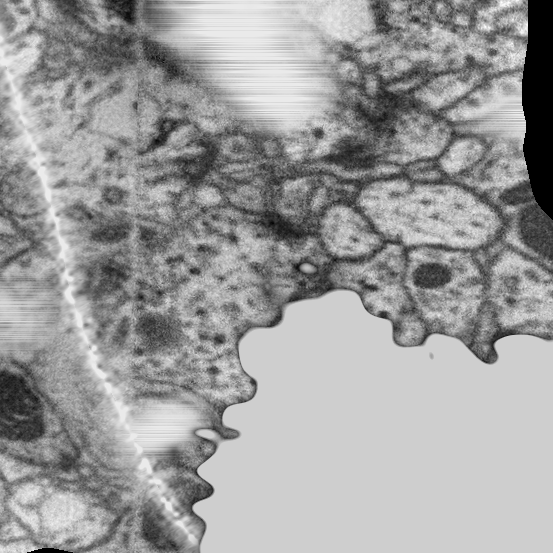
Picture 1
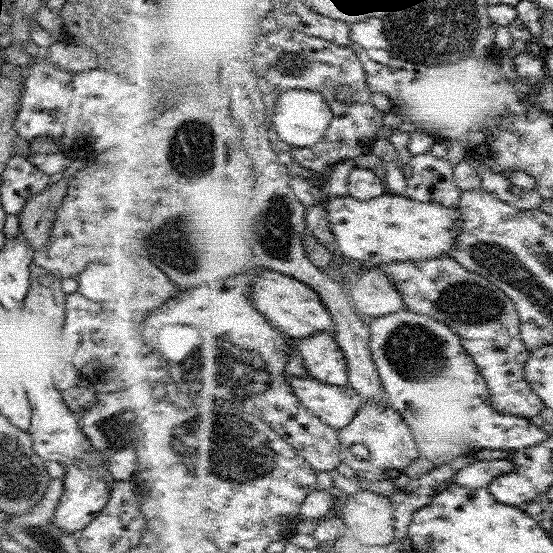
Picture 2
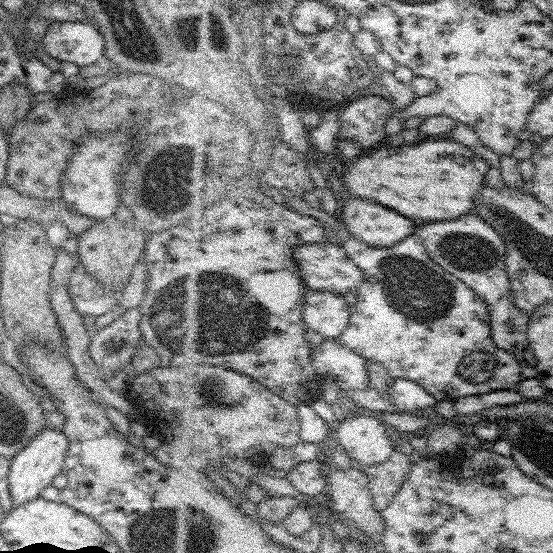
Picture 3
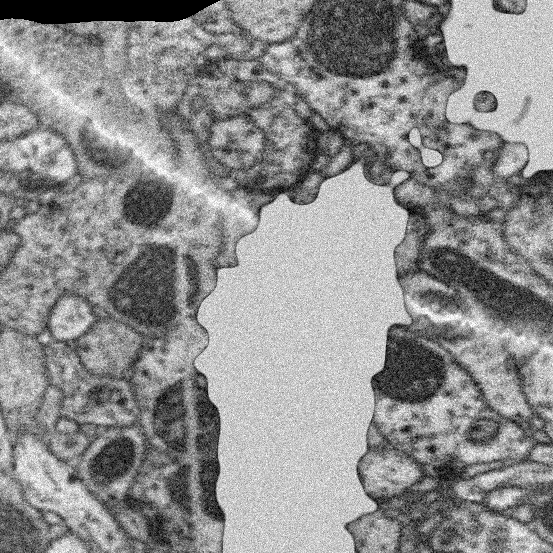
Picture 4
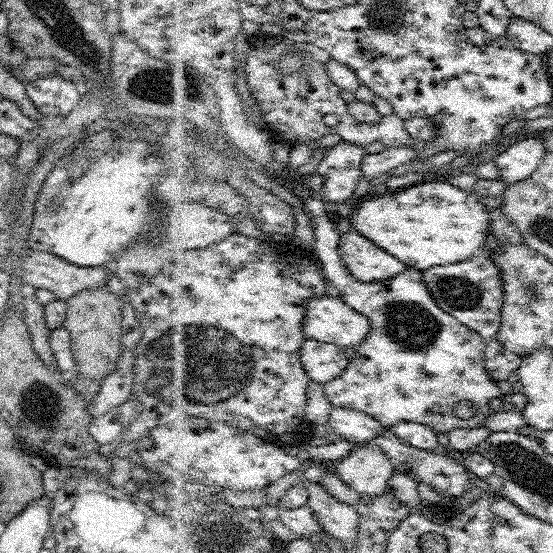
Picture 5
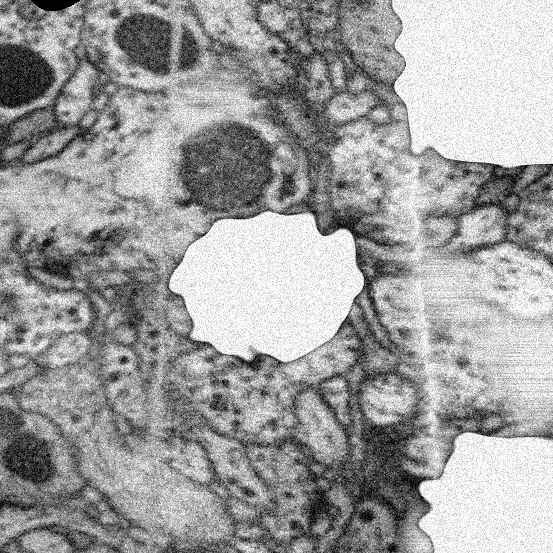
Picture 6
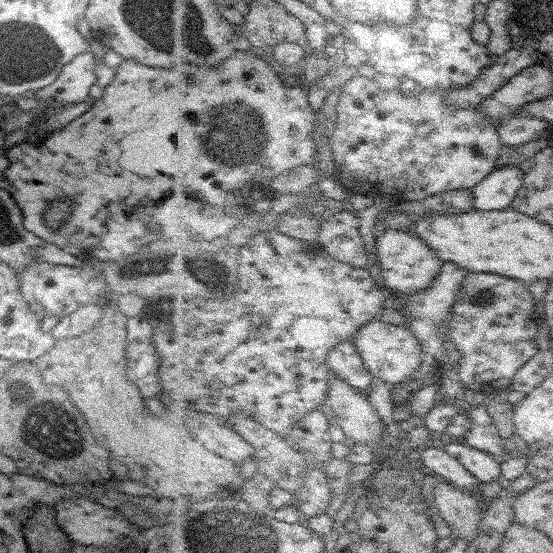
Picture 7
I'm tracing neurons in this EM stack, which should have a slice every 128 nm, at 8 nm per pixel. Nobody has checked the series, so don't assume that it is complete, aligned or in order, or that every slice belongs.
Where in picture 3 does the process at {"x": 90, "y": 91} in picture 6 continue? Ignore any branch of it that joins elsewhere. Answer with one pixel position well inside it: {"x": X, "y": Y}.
{"x": 78, "y": 43}

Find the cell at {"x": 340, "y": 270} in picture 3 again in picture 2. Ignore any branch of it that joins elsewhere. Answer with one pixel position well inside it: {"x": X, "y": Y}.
{"x": 297, "y": 309}

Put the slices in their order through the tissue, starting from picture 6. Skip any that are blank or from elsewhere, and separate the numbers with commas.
6, 7, 1, 5, 3, 4, 2

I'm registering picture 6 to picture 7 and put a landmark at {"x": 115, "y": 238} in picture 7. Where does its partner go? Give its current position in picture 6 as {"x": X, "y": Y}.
{"x": 101, "y": 264}

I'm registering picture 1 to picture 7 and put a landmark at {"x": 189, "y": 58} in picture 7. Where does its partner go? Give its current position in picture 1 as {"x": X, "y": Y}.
{"x": 151, "y": 27}

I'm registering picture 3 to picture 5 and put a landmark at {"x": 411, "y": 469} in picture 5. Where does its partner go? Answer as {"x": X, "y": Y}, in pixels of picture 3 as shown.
{"x": 418, "y": 430}

